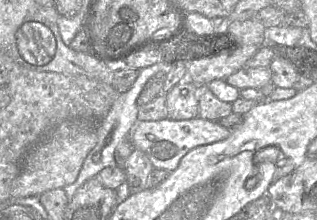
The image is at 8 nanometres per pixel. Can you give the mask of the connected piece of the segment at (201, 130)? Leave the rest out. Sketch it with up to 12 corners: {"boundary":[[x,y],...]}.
{"boundary":[[200,117],[137,122],[130,134],[156,169],[231,132]]}

